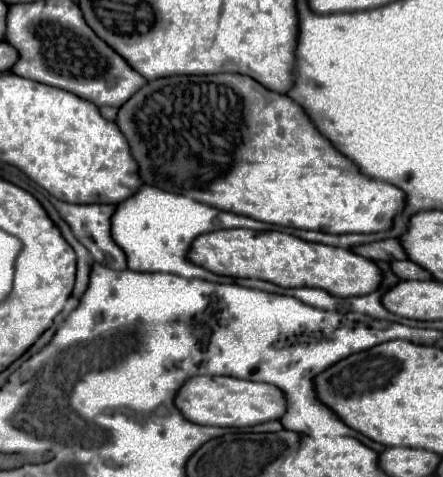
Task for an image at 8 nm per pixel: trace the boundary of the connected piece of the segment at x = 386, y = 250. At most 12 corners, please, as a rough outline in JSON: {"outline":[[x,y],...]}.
{"outline":[[394,238],[354,246],[368,260],[392,262],[408,258]]}

